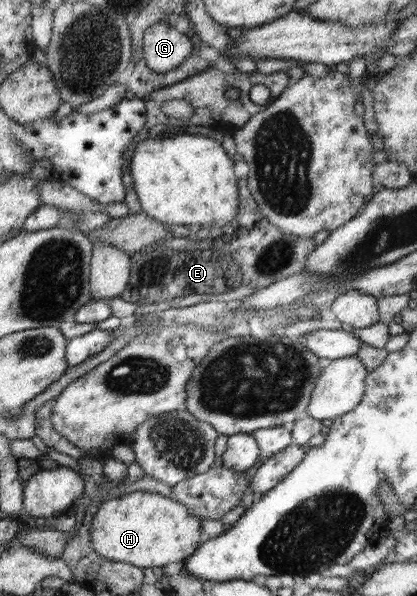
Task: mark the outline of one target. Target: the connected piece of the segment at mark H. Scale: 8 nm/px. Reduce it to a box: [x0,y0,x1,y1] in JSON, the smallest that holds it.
[90,491,201,567]

